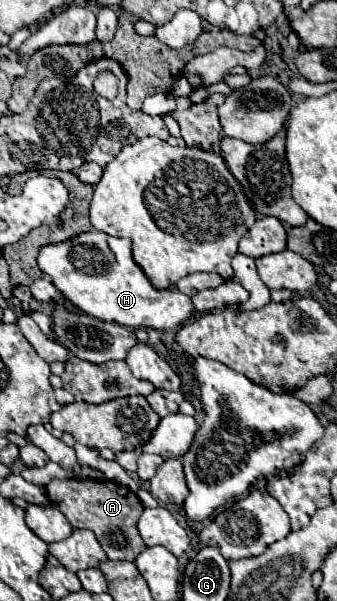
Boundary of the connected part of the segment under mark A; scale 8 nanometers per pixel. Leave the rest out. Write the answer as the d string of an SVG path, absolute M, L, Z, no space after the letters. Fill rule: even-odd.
M72 478L72 480L52 480L46 486L48 500L68 518L72 528L88 528L96 534L102 550L110 560L134 560L146 544L142 542L136 522L142 514L142 502L134 492L124 486L118 486L110 480L92 480L92 478Z

